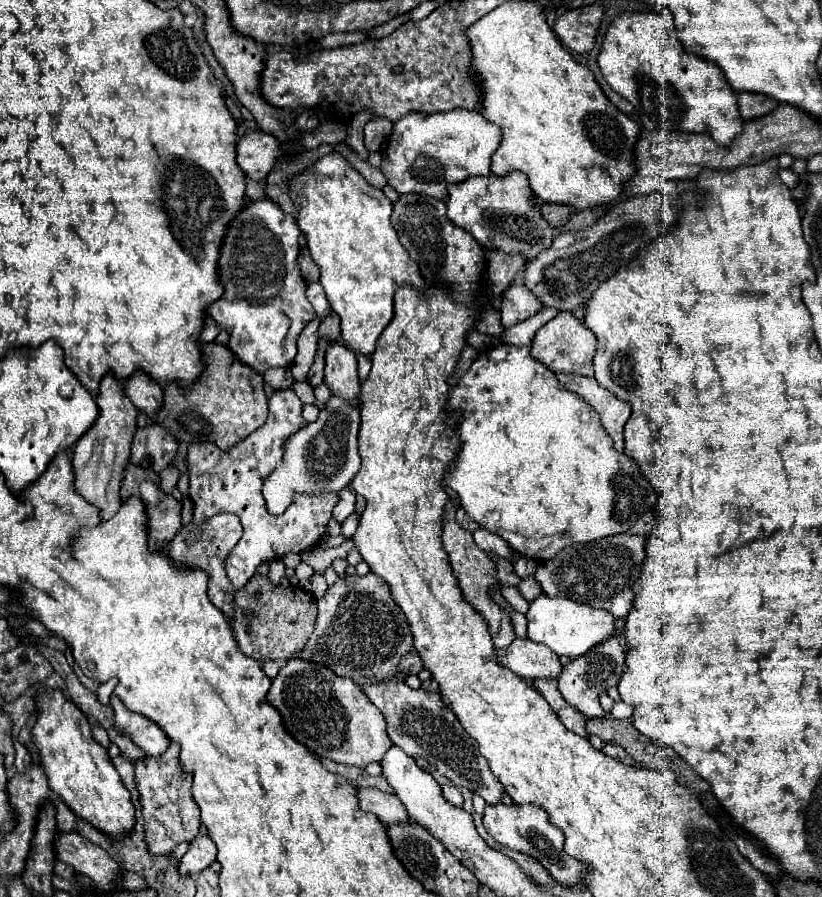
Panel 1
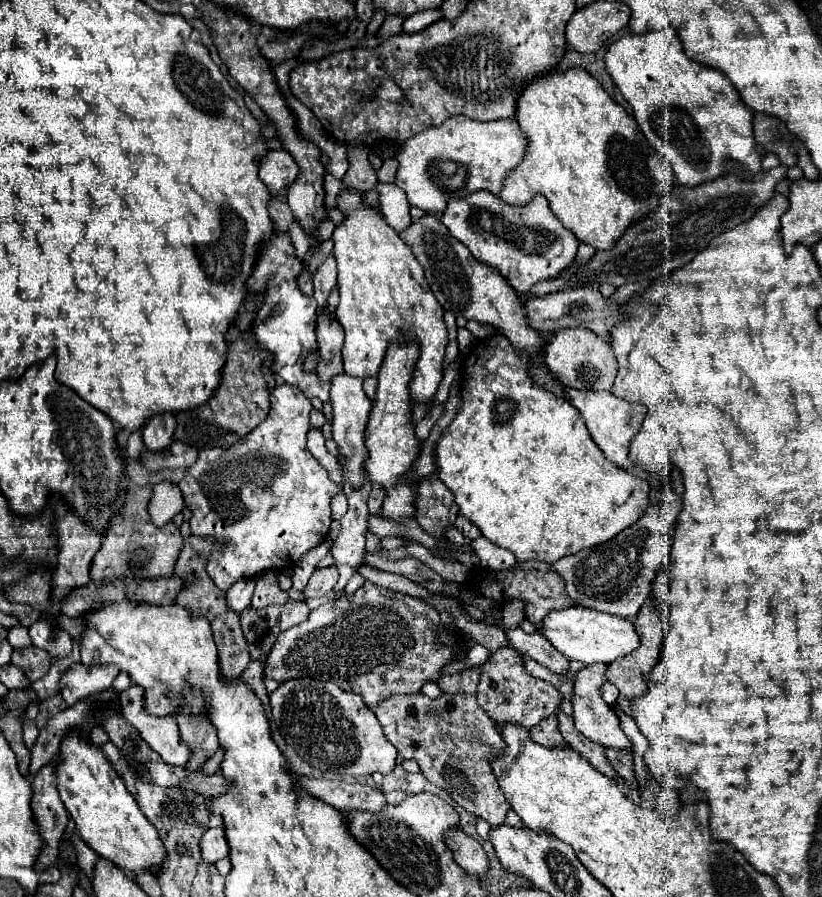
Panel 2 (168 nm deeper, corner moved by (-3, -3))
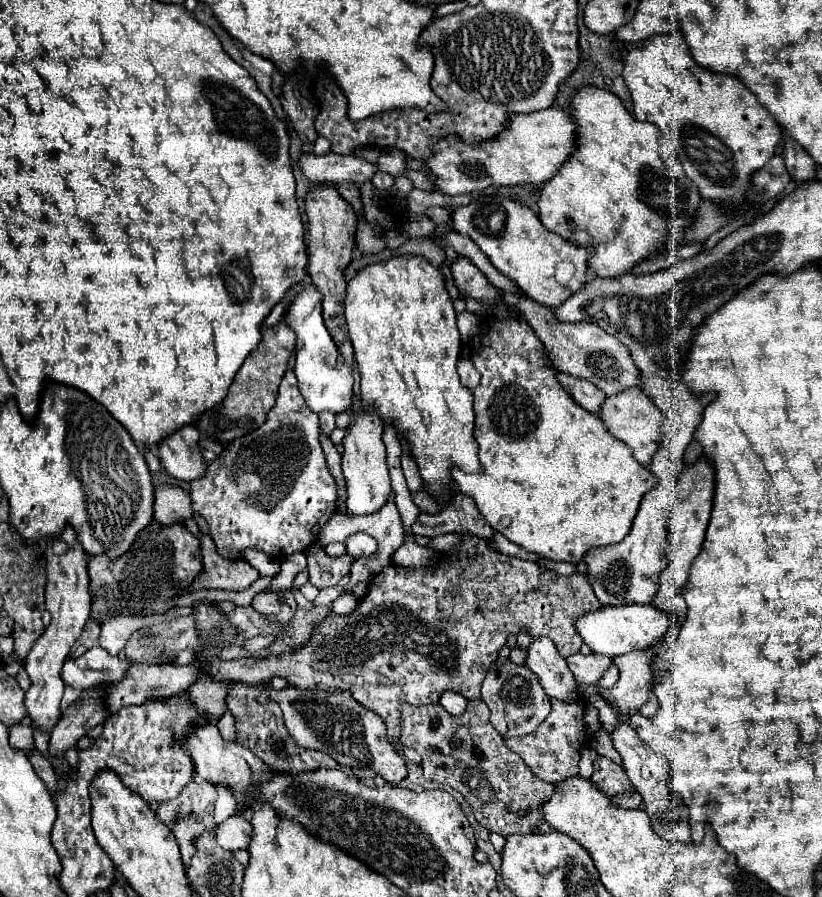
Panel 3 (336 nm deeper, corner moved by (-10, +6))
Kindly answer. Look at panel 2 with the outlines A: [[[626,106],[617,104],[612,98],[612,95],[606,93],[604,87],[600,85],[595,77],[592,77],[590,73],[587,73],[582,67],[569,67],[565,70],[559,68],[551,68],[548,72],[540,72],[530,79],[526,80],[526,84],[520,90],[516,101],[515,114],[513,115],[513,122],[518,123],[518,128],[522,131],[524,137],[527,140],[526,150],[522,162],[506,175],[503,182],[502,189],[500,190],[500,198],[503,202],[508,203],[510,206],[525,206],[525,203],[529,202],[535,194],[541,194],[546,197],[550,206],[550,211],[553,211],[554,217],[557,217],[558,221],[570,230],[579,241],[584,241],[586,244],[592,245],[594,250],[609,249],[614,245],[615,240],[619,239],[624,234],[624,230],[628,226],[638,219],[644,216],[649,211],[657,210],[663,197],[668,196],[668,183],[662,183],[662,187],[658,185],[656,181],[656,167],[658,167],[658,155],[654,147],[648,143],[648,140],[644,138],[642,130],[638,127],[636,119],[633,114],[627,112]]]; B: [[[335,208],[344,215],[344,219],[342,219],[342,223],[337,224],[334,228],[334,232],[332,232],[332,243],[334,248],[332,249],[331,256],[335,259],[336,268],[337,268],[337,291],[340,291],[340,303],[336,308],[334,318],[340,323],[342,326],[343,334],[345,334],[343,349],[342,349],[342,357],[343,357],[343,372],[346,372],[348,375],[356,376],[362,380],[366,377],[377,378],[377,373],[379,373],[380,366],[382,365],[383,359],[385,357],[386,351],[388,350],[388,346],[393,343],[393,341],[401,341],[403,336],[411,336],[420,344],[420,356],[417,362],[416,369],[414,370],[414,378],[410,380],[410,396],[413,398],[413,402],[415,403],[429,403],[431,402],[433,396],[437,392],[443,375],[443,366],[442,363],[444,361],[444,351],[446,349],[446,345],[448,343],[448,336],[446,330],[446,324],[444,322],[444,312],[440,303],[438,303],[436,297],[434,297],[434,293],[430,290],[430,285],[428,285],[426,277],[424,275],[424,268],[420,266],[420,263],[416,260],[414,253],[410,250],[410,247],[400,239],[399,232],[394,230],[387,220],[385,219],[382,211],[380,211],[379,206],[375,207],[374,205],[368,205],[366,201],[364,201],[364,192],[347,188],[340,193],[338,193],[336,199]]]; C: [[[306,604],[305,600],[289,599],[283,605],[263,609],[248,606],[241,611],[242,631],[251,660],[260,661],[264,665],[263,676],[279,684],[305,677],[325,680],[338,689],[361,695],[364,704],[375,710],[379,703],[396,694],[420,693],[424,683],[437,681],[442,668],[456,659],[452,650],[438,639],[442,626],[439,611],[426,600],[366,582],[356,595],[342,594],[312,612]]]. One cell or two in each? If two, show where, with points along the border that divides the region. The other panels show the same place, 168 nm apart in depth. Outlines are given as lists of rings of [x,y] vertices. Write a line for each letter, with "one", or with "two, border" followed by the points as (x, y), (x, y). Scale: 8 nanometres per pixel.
A: one
B: one
C: two, border (311, 612), (304, 621), (290, 626), (274, 640), (264, 664)

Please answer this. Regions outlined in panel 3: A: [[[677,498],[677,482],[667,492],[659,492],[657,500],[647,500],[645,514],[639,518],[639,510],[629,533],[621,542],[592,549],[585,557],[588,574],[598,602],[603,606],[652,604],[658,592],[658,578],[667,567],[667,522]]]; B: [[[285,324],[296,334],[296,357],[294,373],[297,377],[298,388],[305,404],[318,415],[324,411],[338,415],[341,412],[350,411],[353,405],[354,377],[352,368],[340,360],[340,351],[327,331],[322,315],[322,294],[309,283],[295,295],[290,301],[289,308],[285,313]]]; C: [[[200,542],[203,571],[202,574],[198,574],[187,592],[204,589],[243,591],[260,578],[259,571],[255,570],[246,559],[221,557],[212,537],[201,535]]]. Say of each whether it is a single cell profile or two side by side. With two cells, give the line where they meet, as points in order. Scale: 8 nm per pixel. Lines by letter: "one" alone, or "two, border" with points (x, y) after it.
A: one
B: one
C: one

